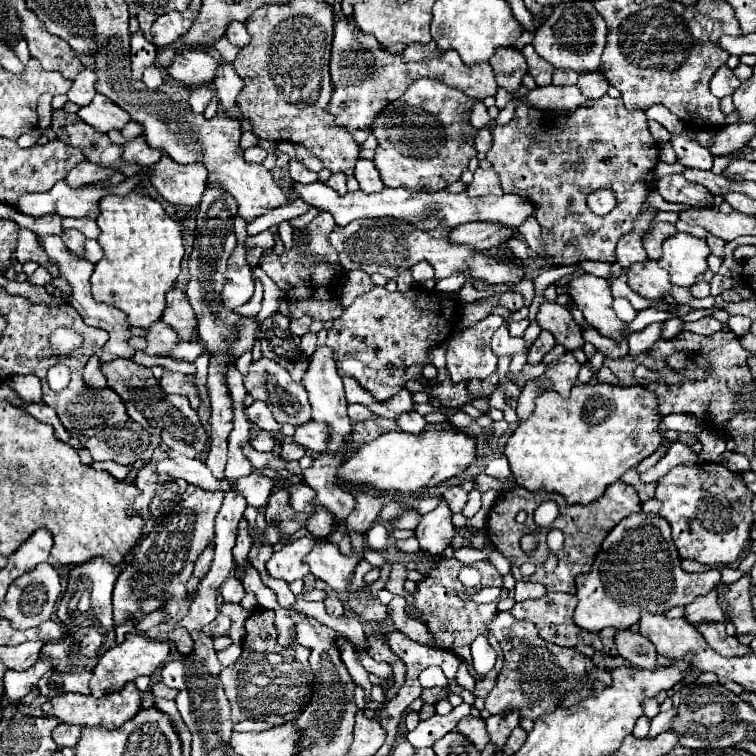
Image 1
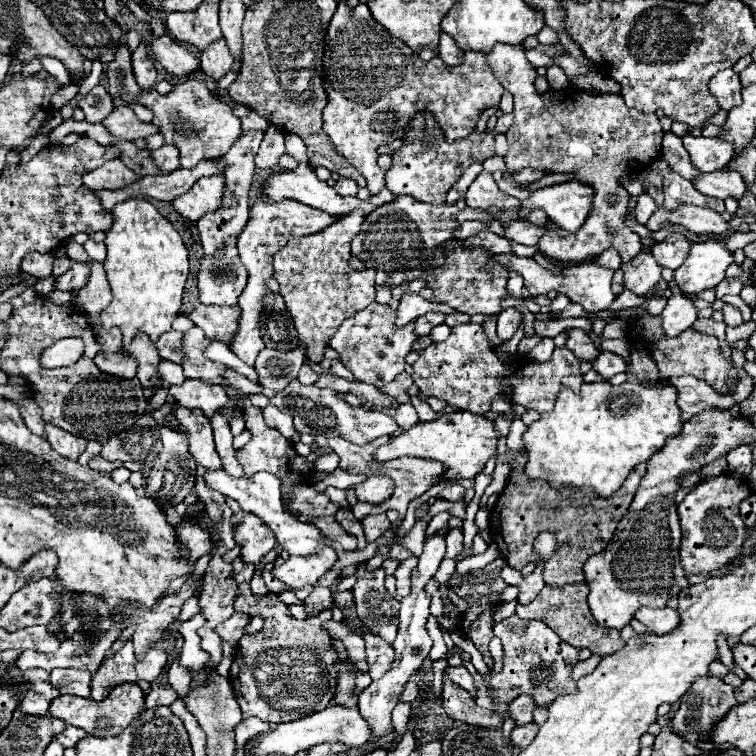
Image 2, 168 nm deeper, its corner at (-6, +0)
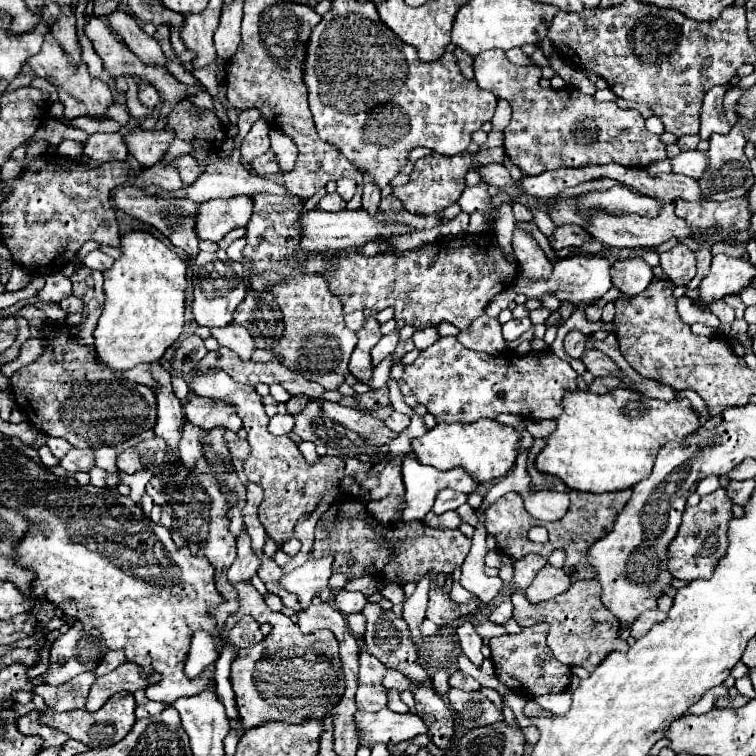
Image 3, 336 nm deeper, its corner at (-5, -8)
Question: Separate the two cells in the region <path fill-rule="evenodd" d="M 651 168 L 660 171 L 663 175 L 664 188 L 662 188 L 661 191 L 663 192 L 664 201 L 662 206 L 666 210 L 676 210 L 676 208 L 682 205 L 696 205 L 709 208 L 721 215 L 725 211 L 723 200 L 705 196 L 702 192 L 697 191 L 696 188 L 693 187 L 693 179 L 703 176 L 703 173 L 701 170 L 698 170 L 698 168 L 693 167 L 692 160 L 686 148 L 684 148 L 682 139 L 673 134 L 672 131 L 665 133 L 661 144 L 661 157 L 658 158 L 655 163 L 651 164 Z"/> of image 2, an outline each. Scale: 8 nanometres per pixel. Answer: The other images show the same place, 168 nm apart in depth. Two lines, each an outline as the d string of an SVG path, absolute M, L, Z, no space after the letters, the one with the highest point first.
M672 131L665 133L661 144L661 157L673 172L677 172L677 175L682 176L685 180L693 181L695 177L703 176L701 170L693 167L682 139L673 134Z
M663 157L658 158L651 168L660 171L663 175L664 188L661 189L664 196L663 208L666 210L676 210L682 205L696 205L709 208L722 215L725 211L723 200L713 199L696 190L693 181L685 180L682 176L673 172Z

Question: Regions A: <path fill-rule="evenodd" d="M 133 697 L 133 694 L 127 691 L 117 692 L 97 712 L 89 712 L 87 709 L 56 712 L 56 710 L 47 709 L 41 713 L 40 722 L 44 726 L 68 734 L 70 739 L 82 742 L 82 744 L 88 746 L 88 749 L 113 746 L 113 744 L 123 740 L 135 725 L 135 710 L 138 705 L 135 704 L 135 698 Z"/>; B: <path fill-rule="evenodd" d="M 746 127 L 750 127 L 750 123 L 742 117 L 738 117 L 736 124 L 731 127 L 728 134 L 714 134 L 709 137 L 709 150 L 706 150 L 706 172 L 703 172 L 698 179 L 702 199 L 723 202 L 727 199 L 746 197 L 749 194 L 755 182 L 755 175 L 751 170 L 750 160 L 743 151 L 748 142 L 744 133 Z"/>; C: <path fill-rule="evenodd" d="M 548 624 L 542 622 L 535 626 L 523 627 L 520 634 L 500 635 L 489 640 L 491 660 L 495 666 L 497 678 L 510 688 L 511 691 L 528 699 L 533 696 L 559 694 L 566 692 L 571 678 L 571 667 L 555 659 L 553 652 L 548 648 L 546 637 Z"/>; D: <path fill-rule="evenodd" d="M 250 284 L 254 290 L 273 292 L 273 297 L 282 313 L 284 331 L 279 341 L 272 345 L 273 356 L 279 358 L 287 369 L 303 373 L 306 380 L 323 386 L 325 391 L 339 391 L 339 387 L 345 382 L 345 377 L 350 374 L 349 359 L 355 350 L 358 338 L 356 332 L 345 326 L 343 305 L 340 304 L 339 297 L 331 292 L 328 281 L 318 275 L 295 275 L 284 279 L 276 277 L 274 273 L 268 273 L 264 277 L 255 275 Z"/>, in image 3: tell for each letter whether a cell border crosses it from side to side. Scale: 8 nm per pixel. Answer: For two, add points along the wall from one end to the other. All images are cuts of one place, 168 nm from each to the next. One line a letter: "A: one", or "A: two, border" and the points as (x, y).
A: one
B: one
C: one
D: one

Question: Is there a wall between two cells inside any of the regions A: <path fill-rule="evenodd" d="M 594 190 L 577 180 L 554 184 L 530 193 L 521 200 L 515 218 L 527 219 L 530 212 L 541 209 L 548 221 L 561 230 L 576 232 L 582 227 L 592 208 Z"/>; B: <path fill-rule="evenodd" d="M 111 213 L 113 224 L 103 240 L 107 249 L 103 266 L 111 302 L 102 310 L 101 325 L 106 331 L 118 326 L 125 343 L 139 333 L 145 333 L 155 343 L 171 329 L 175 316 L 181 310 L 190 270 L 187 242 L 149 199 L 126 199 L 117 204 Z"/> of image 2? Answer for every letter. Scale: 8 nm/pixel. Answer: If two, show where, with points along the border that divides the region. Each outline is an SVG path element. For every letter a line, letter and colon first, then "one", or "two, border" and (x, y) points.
A: one
B: one

